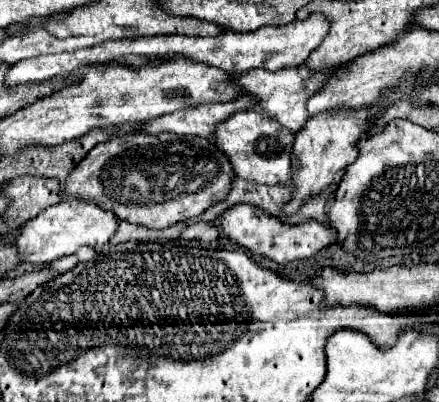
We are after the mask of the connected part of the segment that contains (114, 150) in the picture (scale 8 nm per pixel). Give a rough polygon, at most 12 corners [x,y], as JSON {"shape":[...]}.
{"shape":[[198,135],[98,143],[64,195],[164,229],[226,199]]}

